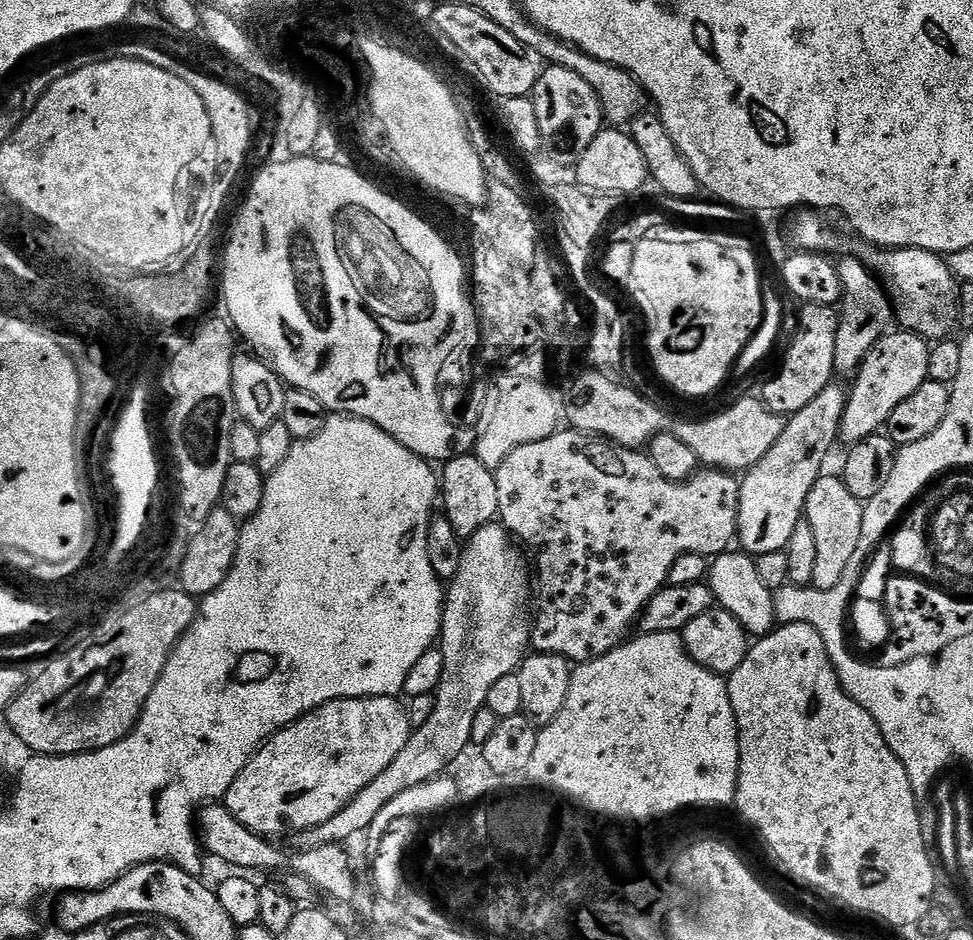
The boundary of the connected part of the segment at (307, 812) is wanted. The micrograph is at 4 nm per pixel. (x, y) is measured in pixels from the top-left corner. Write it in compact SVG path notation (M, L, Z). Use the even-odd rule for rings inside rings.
M359 696L358 698L350 698L349 700L332 700L328 704L323 704L320 708L307 712L300 720L295 720L293 724L288 724L280 732L275 732L269 740L261 744L260 749L250 758L243 770L238 774L238 778L234 778L234 782L230 786L226 797L226 803L229 810L234 814L234 818L238 818L238 822L245 824L251 832L258 832L265 838L278 838L282 832L287 834L295 834L305 831L307 828L320 826L320 824L330 820L334 815L338 814L347 804L358 795L360 790L369 786L378 774L382 774L387 767L391 766L394 758L397 758L405 746L407 740L411 738L414 731L411 722L408 720L407 707L395 696Z

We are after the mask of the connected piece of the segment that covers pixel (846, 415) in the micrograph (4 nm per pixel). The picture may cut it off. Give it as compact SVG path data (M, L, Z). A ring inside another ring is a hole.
M889 331L873 346L854 377L852 392L850 388L846 396L838 433L839 439L845 440L845 445L851 446L862 442L867 436L877 435L887 425L896 407L905 398L910 398L910 394L914 394L914 390L918 390L918 386L928 379L929 341L917 332L899 331Z

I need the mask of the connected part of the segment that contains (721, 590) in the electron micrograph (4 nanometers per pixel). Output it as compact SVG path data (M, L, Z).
M729 550L720 553L711 561L706 583L712 589L713 598L747 630L749 637L769 636L778 627L774 610L774 592L762 582L755 559L743 550Z

